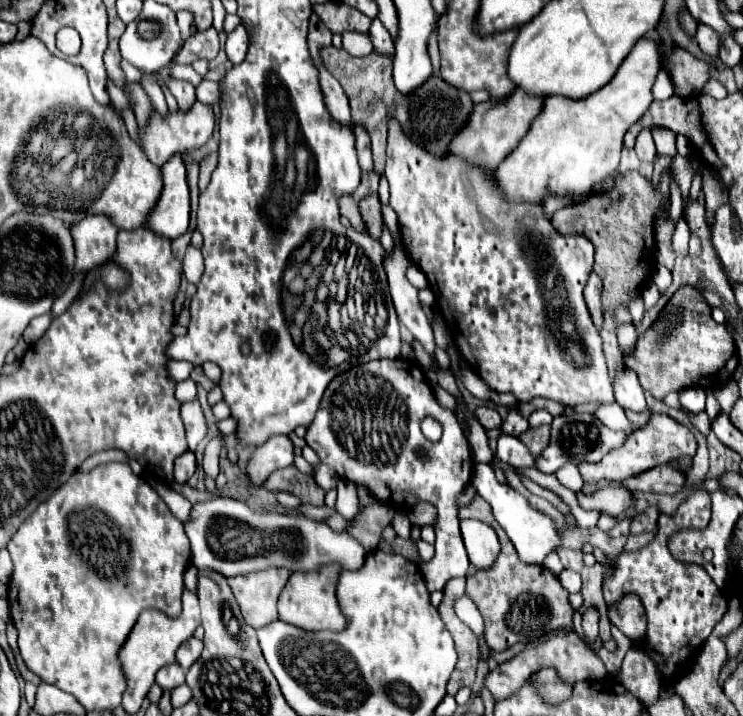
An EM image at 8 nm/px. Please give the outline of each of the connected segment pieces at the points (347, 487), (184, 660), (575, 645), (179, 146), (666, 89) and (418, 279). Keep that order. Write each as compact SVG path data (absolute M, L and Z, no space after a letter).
M338 480L338 500L336 500L336 510L348 520L352 518L360 506L358 506L358 488L356 484L348 480Z
M192 636L192 638L188 638L186 642L180 644L180 648L178 648L178 652L176 652L176 662L178 662L184 670L188 670L190 664L194 664L194 660L198 660L200 652L202 652L202 640L198 640L198 638Z
M562 632L554 638L550 638L548 642L528 648L524 652L520 652L518 656L514 656L512 660L500 664L496 670L492 670L488 674L486 680L486 688L490 688L490 692L496 692L496 700L506 700L506 696L512 696L514 692L518 692L518 688L522 688L522 684L526 684L528 676L540 668L558 668L558 676L562 676L562 680L566 680L568 684L574 684L578 680L602 680L608 676L606 666L602 664L602 660L596 656L594 650L590 650L584 640L576 634L576 632Z
M196 102L188 112L168 114L166 118L162 118L156 112L150 118L150 126L146 130L140 130L142 146L144 146L144 152L146 152L148 160L154 162L156 166L162 166L172 154L190 152L190 150L196 150L196 148L204 146L212 138L214 126L216 126L216 118L214 118L214 110L212 110L210 104L198 104Z
M660 70L658 76L656 76L656 82L654 82L654 88L652 88L652 96L654 96L654 100L664 100L670 94L674 94L670 76L664 70Z
M410 264L410 268L406 270L406 278L410 280L410 284L412 286L416 286L418 290L420 288L428 288L430 284L428 284L428 278L426 278L426 274L416 266L416 264Z

